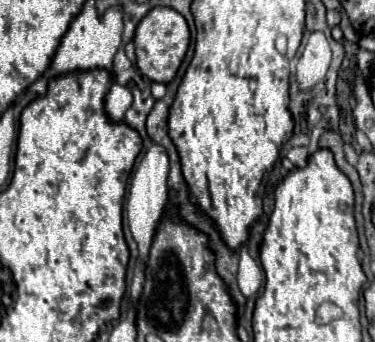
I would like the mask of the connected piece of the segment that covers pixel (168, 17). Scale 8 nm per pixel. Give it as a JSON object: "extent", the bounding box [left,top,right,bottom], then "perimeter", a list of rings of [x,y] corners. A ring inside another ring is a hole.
{"extent":[134,7,190,83],"perimeter":[[[154,7],[136,27],[134,45],[136,45],[138,71],[144,77],[148,77],[150,81],[168,83],[174,79],[174,75],[188,51],[188,45],[190,45],[190,31],[188,31],[186,19],[170,7]]]}

